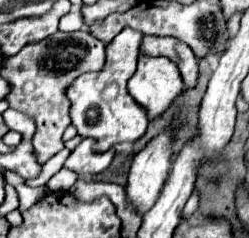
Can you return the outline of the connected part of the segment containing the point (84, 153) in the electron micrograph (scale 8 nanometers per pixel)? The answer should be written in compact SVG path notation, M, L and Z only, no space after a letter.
M85 139L81 145L77 145L71 151L69 159L65 161L65 167L77 171L79 175L83 175L83 173L97 175L109 167L113 157L115 157L115 149L97 155L97 151L93 151L93 139Z

